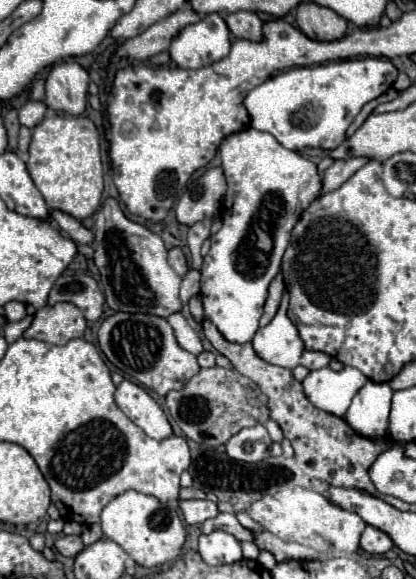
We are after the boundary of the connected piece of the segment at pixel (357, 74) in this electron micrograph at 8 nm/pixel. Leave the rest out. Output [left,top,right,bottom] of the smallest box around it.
[244,57,398,150]

